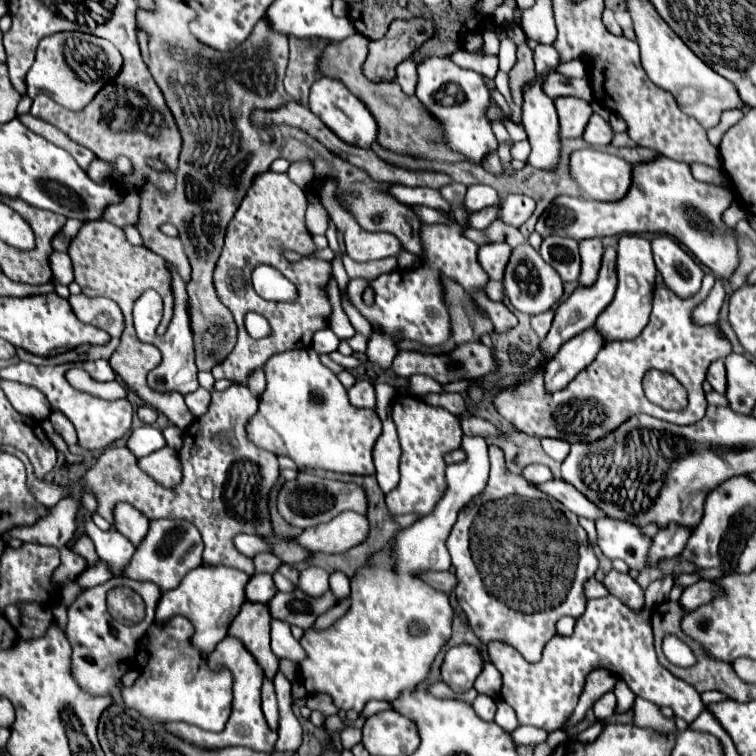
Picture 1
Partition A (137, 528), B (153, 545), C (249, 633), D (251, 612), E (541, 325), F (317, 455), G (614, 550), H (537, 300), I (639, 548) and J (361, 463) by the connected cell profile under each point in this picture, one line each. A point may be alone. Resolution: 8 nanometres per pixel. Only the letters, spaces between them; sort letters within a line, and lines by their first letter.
A
B
C D
E
F J
G I
H

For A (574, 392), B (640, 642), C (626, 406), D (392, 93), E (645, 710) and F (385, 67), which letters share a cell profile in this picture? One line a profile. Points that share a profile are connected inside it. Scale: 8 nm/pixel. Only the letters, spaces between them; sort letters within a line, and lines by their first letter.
A C
B
D
E
F

